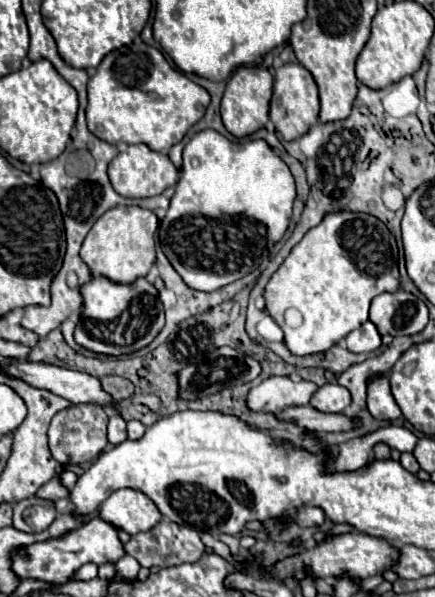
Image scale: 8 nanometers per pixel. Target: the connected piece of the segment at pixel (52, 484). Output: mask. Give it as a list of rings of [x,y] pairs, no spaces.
[[[56,474],[50,482],[46,482],[40,490],[38,490],[38,496],[44,498],[44,500],[60,500],[60,498],[68,498],[70,496],[70,490],[60,482],[60,476]]]

